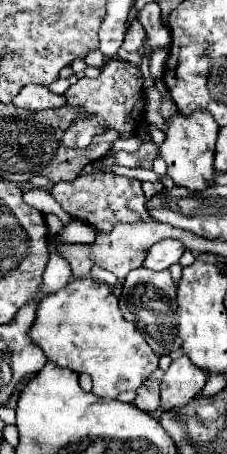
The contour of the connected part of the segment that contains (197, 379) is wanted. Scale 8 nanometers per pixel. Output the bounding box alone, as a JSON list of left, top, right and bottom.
[160,355,208,409]

